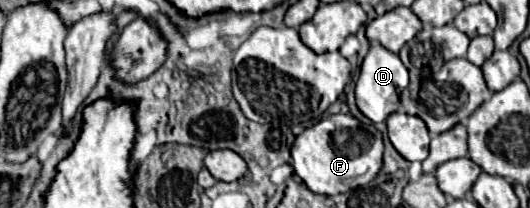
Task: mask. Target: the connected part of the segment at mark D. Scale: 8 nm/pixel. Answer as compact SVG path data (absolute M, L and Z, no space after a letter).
M371 43L371 49L367 53L367 57L363 59L363 65L361 65L361 75L357 79L357 107L359 111L371 119L373 123L379 123L379 121L385 121L391 113L399 111L401 109L401 101L399 101L399 93L405 89L409 84L409 71L407 67L403 65L403 61L387 51L383 45L379 43Z

